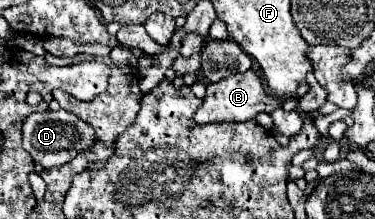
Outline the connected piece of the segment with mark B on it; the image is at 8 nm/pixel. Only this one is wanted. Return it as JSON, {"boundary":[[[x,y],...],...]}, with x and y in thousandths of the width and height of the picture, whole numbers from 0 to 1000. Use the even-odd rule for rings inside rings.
{"boundary":[[[661,320],[635,347],[608,347],[603,365],[587,365],[576,384],[549,393],[549,447],[539,493],[523,511],[517,548],[528,566],[560,566],[560,557],[656,557],[672,548],[693,511],[731,511],[736,493],[752,484],[752,457],[715,429],[709,402],[699,393],[699,365],[688,356],[683,329]]]}

